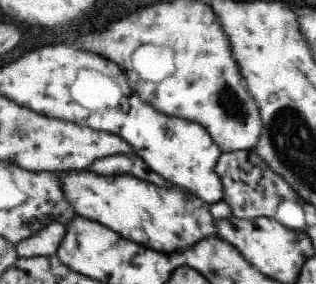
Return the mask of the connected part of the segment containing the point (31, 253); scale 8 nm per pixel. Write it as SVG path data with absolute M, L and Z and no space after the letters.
M54 221L38 234L16 245L20 258L53 257L61 249L67 235L67 226Z

